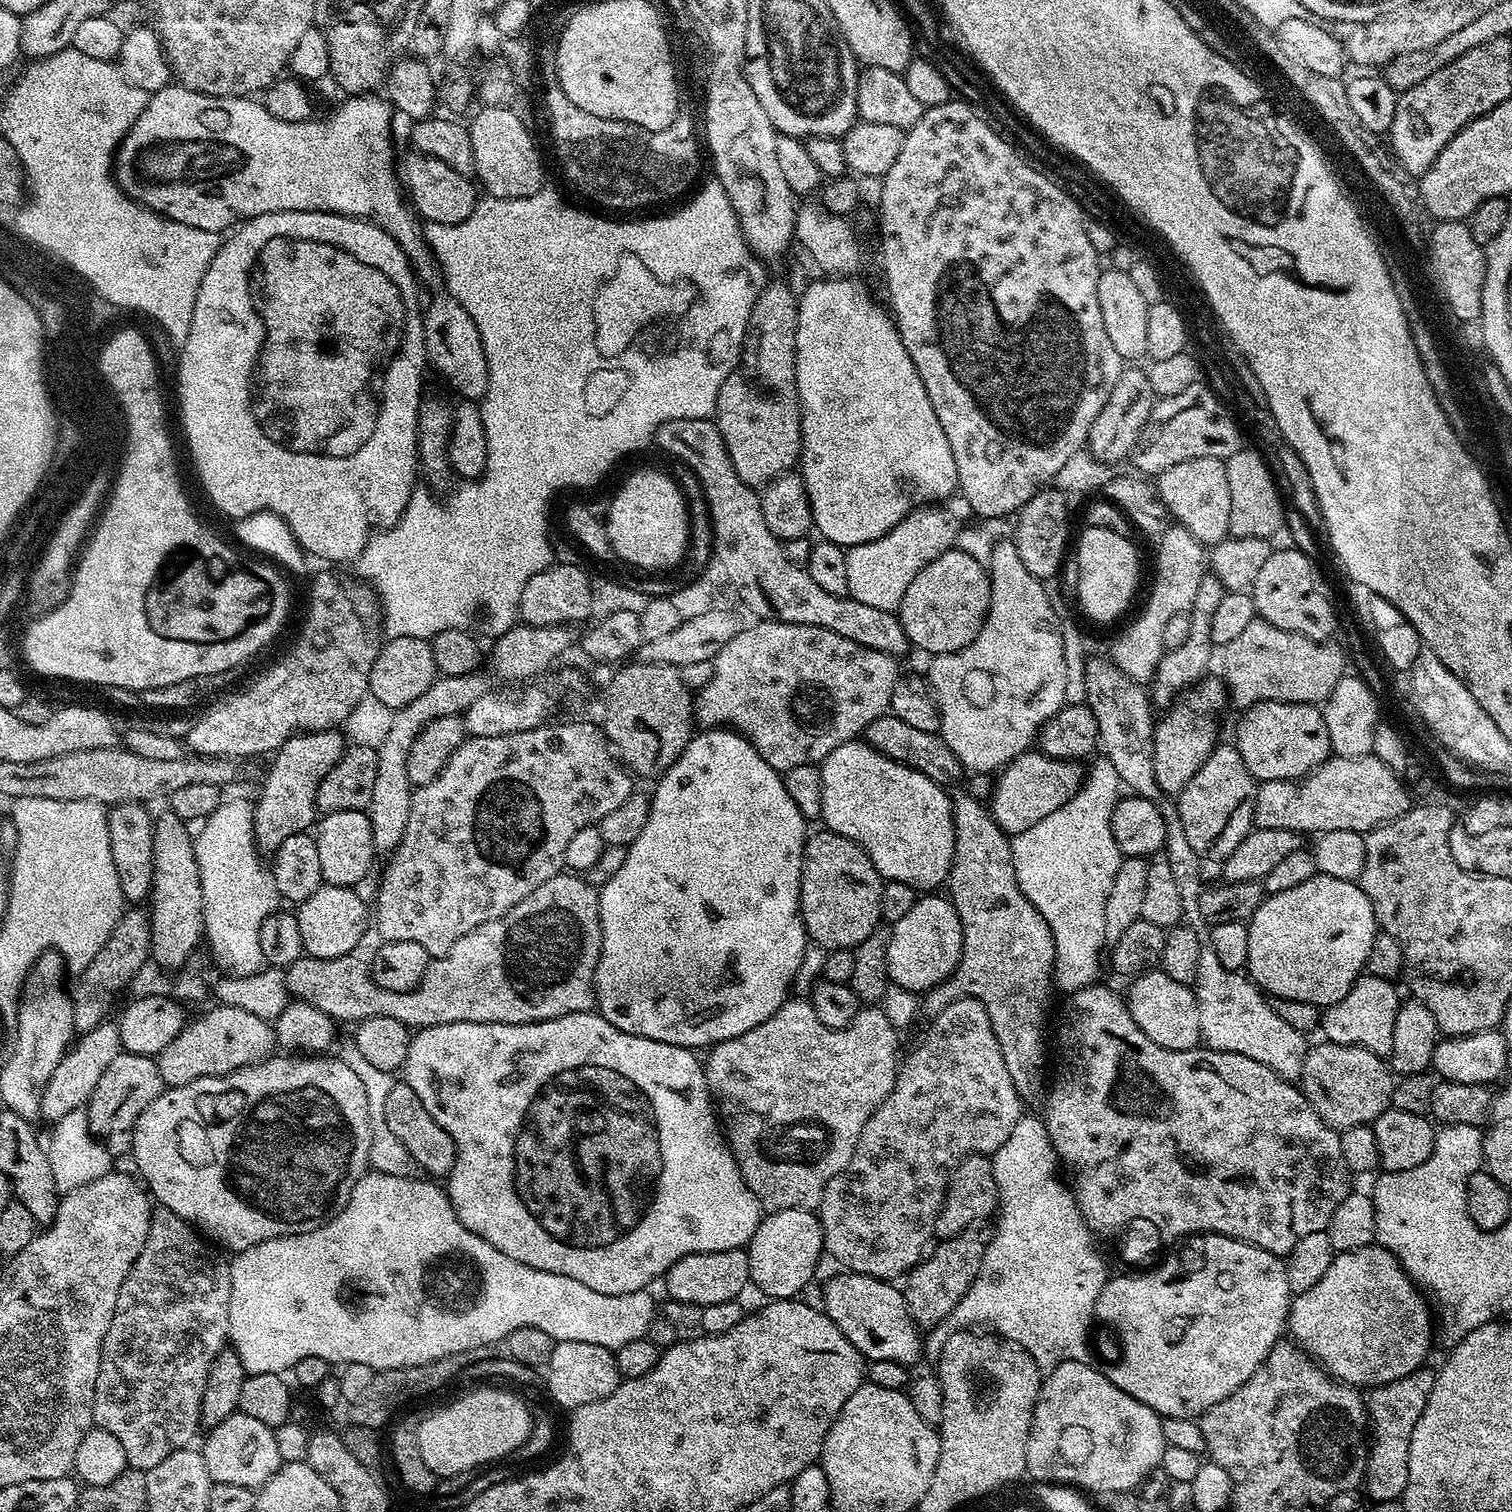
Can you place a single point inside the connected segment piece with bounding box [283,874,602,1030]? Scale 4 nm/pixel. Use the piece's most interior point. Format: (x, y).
(536, 963)

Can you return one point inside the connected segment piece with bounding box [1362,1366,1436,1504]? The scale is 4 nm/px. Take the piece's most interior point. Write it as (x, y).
(1393, 1409)

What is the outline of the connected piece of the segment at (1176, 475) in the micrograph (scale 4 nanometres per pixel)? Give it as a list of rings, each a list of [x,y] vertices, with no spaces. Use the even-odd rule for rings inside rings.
[[[1190,458],[1190,462],[1178,462],[1170,470],[1155,477],[1154,489],[1164,507],[1177,525],[1190,534],[1200,544],[1211,546],[1228,539],[1230,533],[1230,486],[1226,479],[1226,466],[1218,458]]]

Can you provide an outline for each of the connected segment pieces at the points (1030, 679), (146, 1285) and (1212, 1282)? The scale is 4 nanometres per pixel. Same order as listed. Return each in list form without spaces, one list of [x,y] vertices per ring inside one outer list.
[[[1001,538],[993,544],[986,571],[990,580],[990,606],[986,618],[982,622],[982,630],[978,630],[978,634],[974,638],[974,642],[970,642],[970,646],[966,646],[957,652],[932,656],[930,660],[932,665],[929,666],[928,672],[926,671],[928,686],[932,690],[932,696],[936,699],[936,705],[940,711],[940,731],[938,735],[946,742],[946,746],[950,746],[950,750],[954,750],[954,754],[960,759],[961,769],[972,774],[995,773],[997,770],[1003,769],[1004,765],[1009,764],[1014,758],[1018,758],[1022,753],[1029,751],[1037,743],[1040,727],[1050,718],[1054,718],[1054,714],[1058,714],[1058,710],[1064,707],[1066,698],[1066,661],[1063,657],[1062,630],[1060,628],[1062,616],[1056,613],[1056,608],[1052,605],[1047,590],[1044,589],[1047,588],[1045,581],[1040,580],[1034,574],[1030,574],[1030,570],[1026,570],[1022,558],[1018,558],[1015,543],[1008,538]]]
[[[159,1206],[152,1209],[152,1221],[146,1242],[142,1246],[142,1254],[132,1264],[130,1274],[122,1282],[122,1290],[118,1294],[118,1306],[114,1306],[114,1318],[110,1318],[110,1330],[106,1330],[106,1338],[102,1342],[100,1351],[100,1369],[96,1379],[94,1390],[94,1406],[92,1407],[92,1423],[97,1428],[109,1431],[118,1438],[119,1443],[125,1451],[128,1464],[133,1469],[147,1470],[158,1466],[170,1458],[180,1448],[189,1447],[196,1436],[196,1430],[201,1429],[200,1411],[202,1410],[202,1394],[206,1390],[206,1378],[210,1374],[210,1366],[214,1358],[229,1343],[228,1327],[230,1326],[230,1264],[227,1259],[219,1256],[221,1253],[193,1225],[183,1220],[174,1210]]]
[[[1214,1232],[1193,1234],[1181,1239],[1177,1244],[1180,1245],[1169,1256],[1167,1253],[1155,1266],[1137,1271],[1135,1273],[1137,1276],[1109,1275],[1098,1294],[1095,1319],[1099,1323],[1101,1320],[1106,1327],[1113,1328],[1117,1338],[1120,1339],[1120,1361],[1106,1368],[1108,1380],[1114,1382],[1118,1390],[1130,1394],[1130,1398],[1138,1398],[1138,1402],[1150,1406],[1150,1410],[1154,1410],[1162,1418],[1196,1420],[1203,1412],[1210,1410],[1210,1406],[1222,1402],[1222,1398],[1234,1394],[1238,1386],[1246,1383],[1250,1374],[1254,1374],[1254,1370],[1258,1370],[1258,1366],[1267,1358],[1272,1347],[1281,1341],[1283,1336],[1280,1335],[1285,1335],[1288,1310],[1294,1299],[1294,1293],[1286,1282],[1285,1261],[1258,1246],[1235,1240],[1229,1236],[1217,1236]]]

